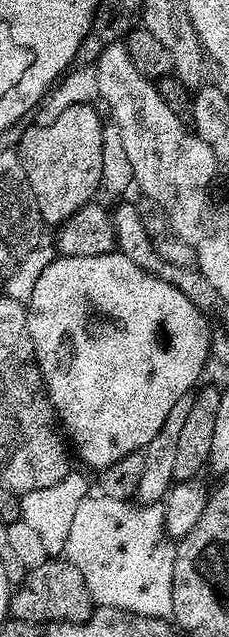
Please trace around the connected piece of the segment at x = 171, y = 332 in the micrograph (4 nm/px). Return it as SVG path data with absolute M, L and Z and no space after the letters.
M115 251L104 255L80 255L79 257L58 255L55 258L55 261L48 262L39 271L38 278L35 279L34 286L30 289L30 301L28 300L26 305L28 335L32 339L38 370L42 372L46 396L50 398L50 403L54 406L57 420L73 452L75 449L79 459L84 464L91 465L94 471L101 471L104 467L116 463L116 459L124 459L124 455L132 455L145 450L148 442L160 431L160 427L164 427L164 419L168 419L168 411L172 411L172 407L176 407L178 400L187 396L199 384L198 376L201 375L206 360L210 361L212 357L209 324L206 322L205 315L194 307L192 301L182 295L176 287L136 267L136 263L132 263L132 259L128 259L122 253Z

